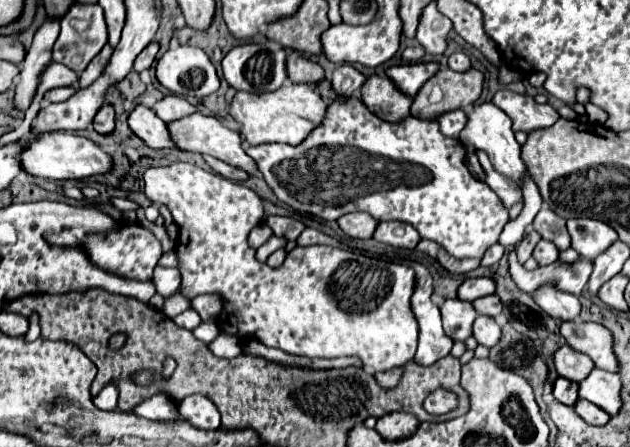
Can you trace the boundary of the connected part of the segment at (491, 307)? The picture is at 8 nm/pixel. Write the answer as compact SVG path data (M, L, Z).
M487 295L487 297L475 299L473 307L477 309L479 315L489 315L489 317L497 317L501 313L501 309L503 309L503 305L501 305L497 295Z

